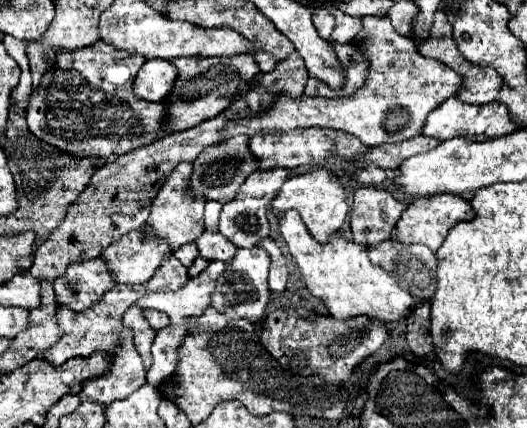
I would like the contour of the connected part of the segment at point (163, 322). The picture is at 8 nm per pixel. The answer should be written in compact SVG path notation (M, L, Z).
M143 310L143 316L145 316L145 320L149 322L149 326L153 326L153 330L155 332L159 332L161 328L165 328L165 326L169 326L169 316L167 314L161 314L161 312L157 312L157 310Z

